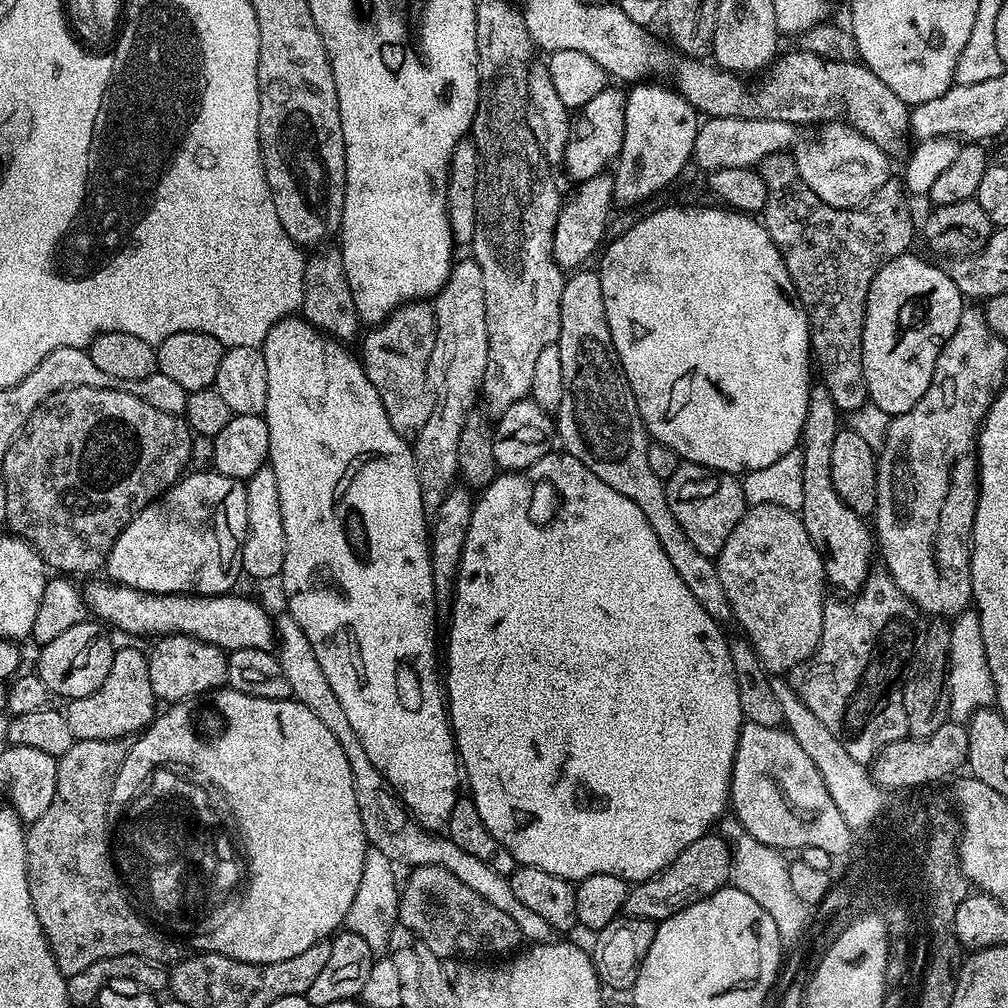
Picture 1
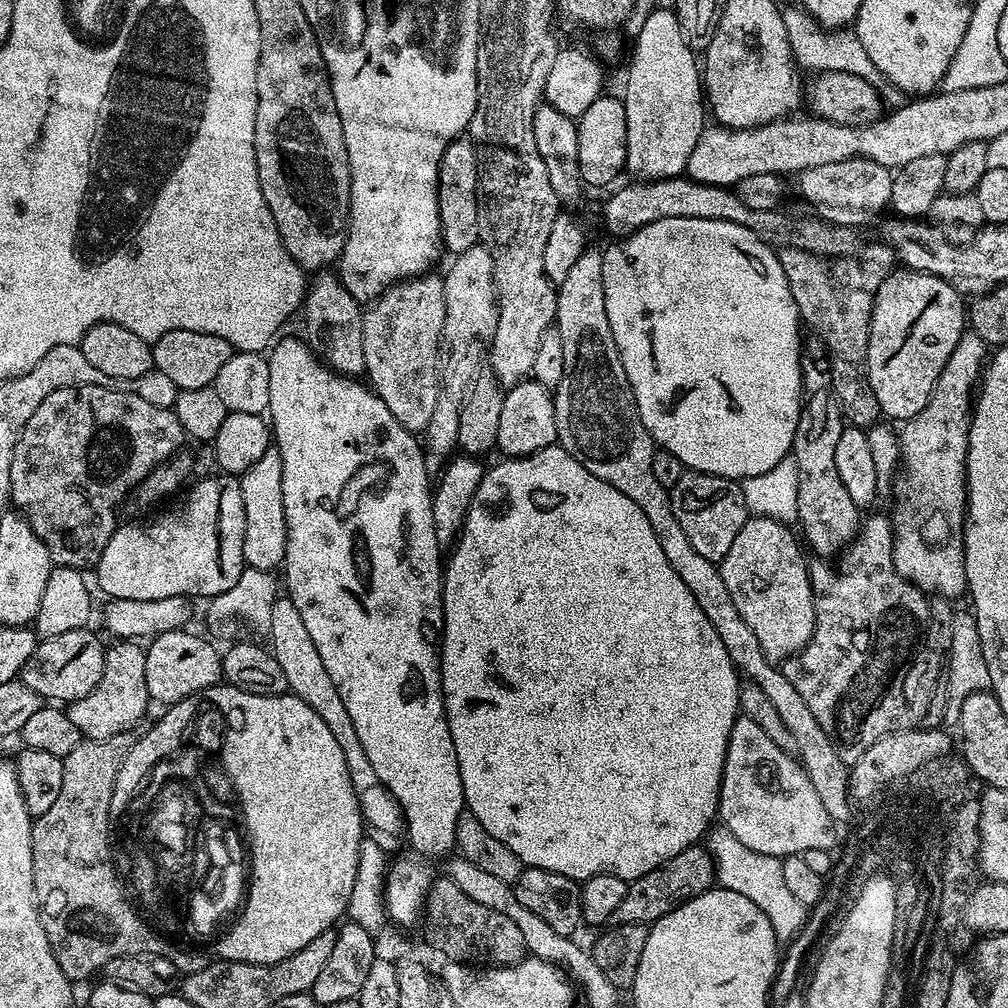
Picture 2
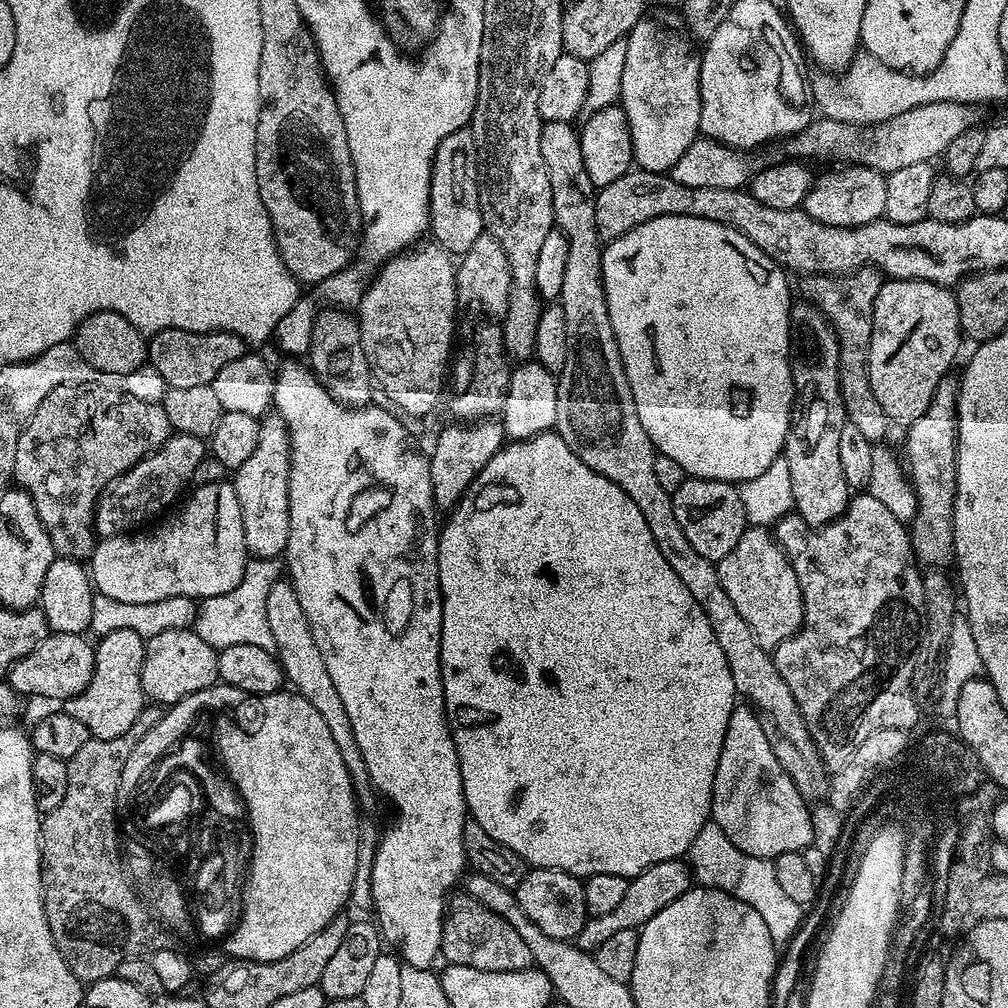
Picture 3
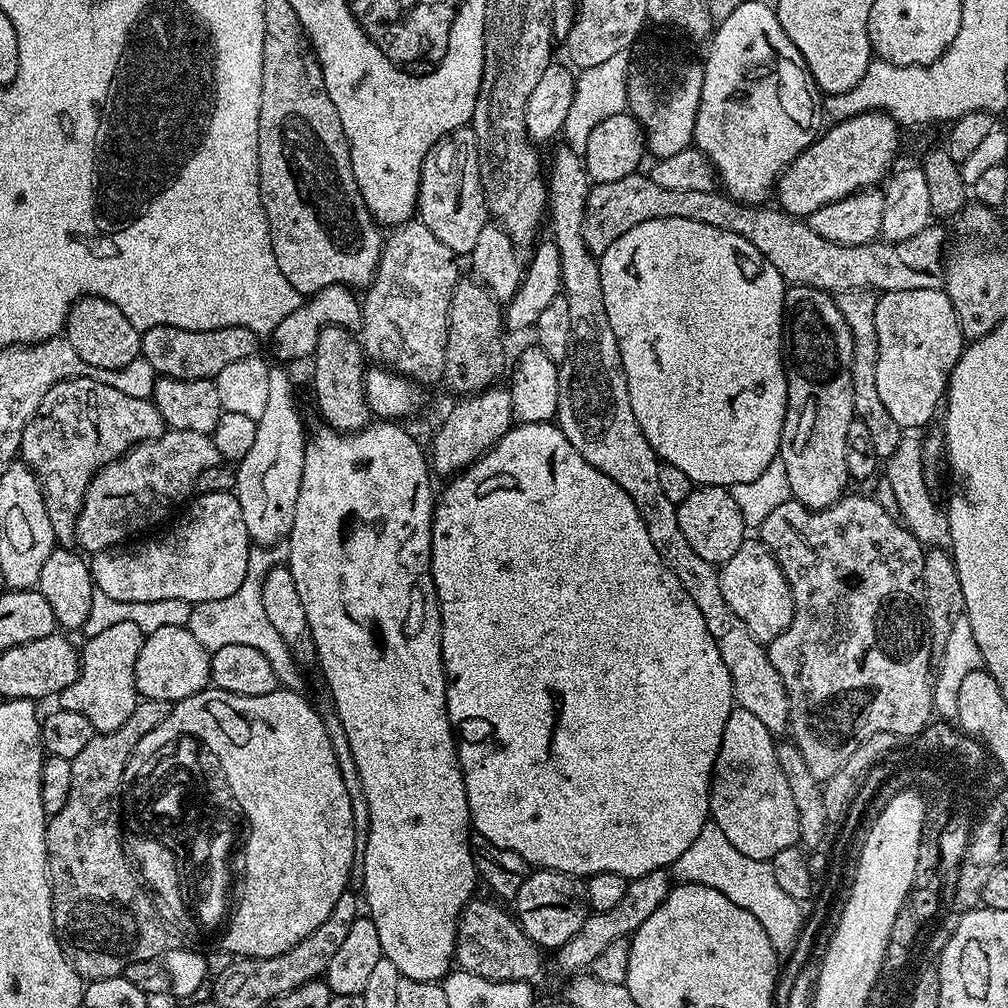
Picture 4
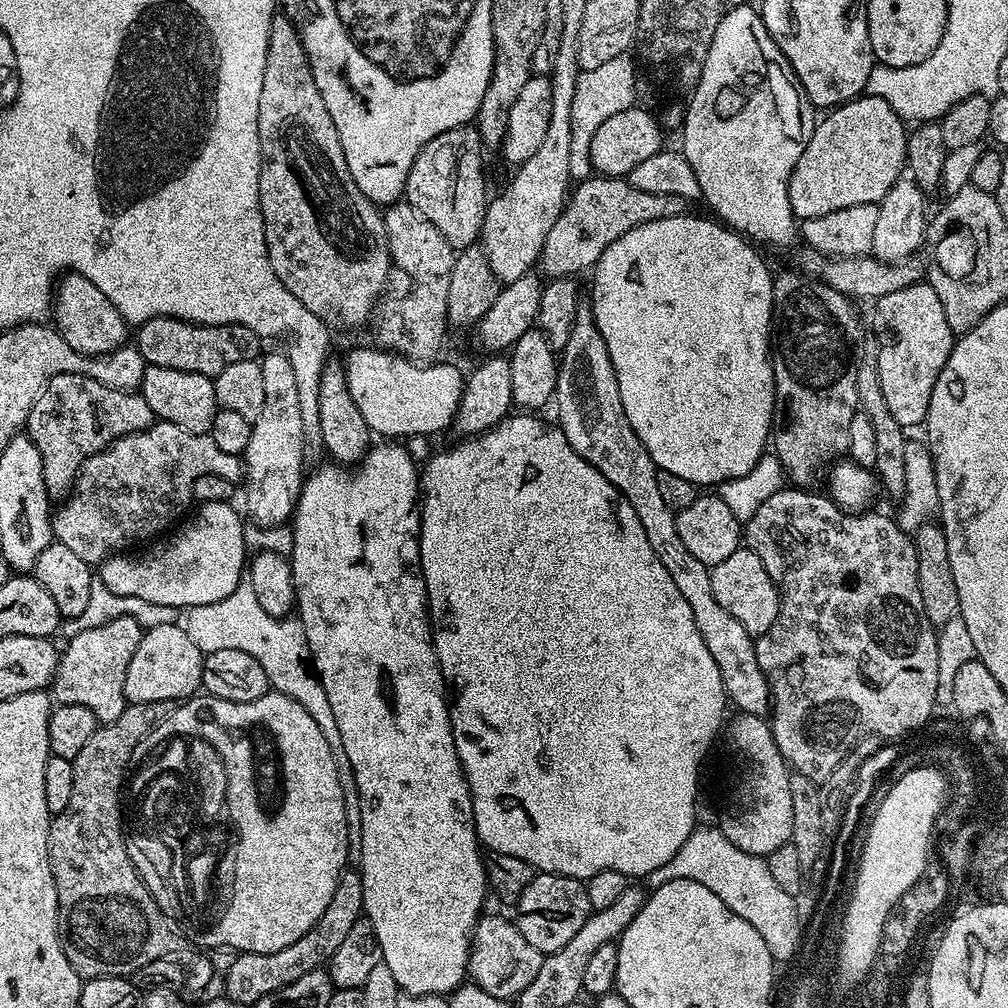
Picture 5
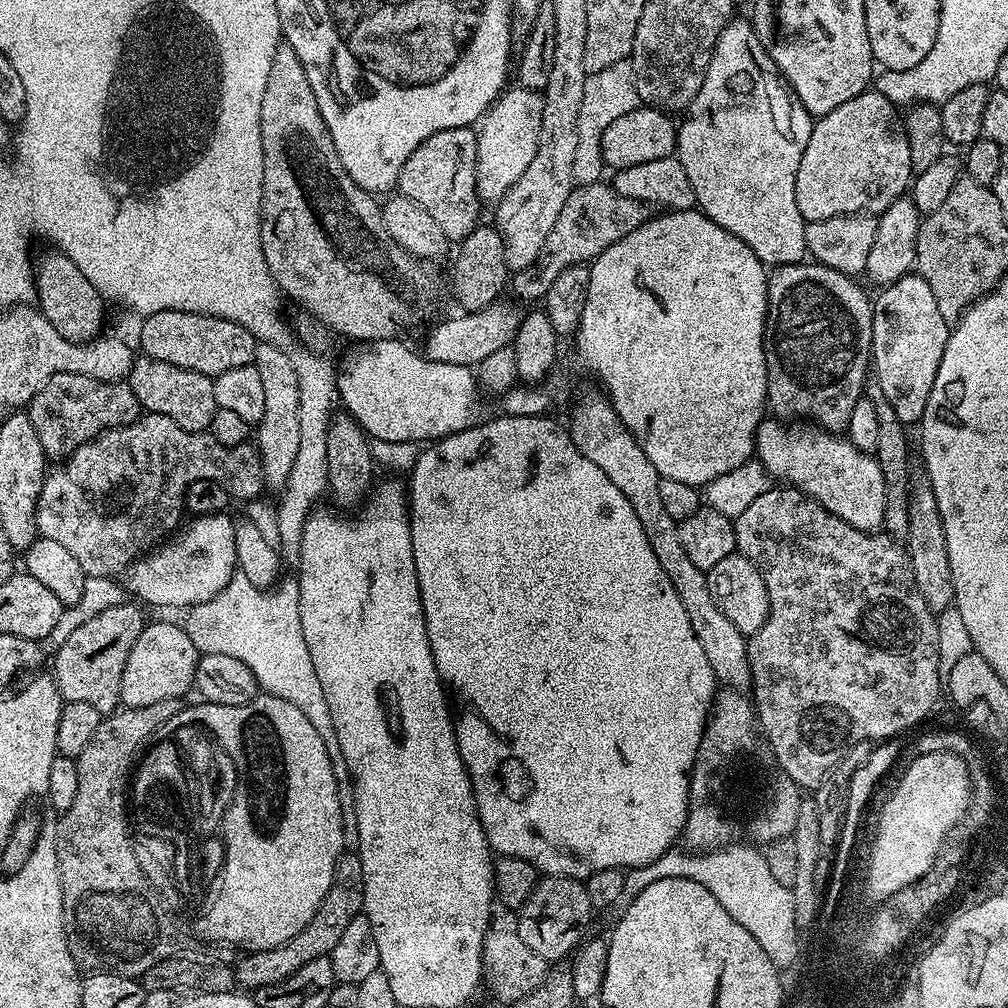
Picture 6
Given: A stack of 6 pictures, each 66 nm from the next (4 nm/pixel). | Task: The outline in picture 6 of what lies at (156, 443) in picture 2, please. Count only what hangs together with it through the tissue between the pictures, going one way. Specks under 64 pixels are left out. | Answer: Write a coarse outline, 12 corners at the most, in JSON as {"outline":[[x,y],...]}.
{"outline":[[54,374],[26,408],[60,462],[142,409],[124,382]]}

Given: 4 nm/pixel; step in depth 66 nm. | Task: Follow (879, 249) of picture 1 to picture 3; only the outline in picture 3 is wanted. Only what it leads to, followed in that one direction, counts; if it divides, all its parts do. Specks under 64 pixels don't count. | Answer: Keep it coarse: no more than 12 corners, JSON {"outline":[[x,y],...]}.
{"outline":[[875,267],[805,275],[840,343],[844,415],[874,446],[890,421],[870,390]]}

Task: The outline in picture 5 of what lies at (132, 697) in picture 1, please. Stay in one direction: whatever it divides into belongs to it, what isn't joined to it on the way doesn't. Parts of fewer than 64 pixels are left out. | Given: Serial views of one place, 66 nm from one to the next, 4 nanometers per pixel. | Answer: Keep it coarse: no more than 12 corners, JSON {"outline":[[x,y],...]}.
{"outline":[[124,616],[71,637],[56,704],[100,724],[129,705],[126,669],[145,629]]}

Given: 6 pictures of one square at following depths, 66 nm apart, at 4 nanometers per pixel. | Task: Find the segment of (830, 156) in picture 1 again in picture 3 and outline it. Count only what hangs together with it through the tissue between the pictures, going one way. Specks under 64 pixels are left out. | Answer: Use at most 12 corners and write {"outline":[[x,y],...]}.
{"outline":[[840,166],[802,205],[826,226],[857,228],[886,210],[885,173]]}

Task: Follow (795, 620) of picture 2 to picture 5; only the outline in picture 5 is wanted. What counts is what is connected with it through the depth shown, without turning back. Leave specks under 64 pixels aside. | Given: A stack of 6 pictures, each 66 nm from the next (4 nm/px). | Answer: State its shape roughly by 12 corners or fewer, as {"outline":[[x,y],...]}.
{"outline":[[747,546],[711,565],[722,610],[753,638],[780,613],[762,558]]}

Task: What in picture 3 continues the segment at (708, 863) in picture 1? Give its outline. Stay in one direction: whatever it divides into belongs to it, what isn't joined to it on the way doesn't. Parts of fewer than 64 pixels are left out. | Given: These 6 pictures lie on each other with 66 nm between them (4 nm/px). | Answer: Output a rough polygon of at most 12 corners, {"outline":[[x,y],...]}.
{"outline":[[677,858],[629,879],[610,914],[589,916],[574,943],[584,952],[618,930],[643,928],[687,892]]}

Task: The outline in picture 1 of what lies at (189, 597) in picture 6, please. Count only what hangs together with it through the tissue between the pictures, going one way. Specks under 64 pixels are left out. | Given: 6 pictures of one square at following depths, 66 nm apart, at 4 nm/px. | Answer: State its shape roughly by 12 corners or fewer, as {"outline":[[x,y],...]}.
{"outline":[[192,470],[121,530],[107,579],[218,596],[245,481]]}

